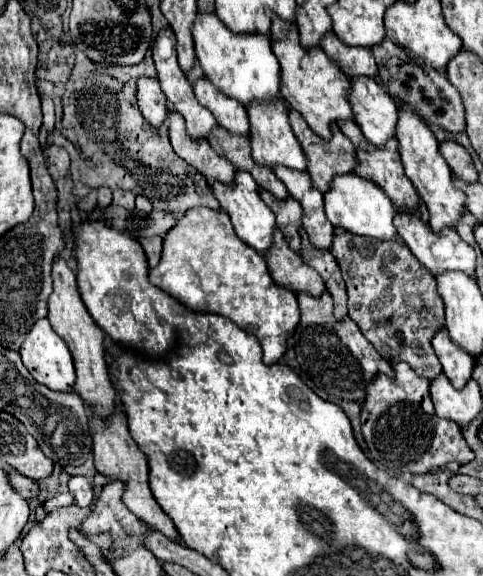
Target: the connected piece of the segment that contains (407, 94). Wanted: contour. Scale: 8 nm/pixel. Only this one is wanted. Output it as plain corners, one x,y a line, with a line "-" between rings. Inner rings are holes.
384,38
378,46
372,46
376,64
378,64
378,74
382,78
382,86
386,92
400,104
412,104
416,112
430,124
442,126
446,132
464,132
464,106
460,100
458,90
446,80
446,74
440,70
426,70
424,66
418,66
416,60
412,60
402,46
390,42

